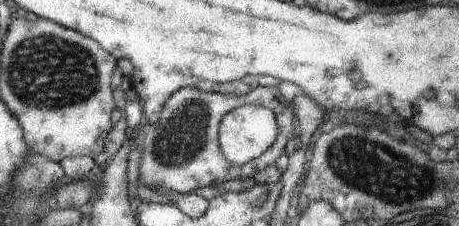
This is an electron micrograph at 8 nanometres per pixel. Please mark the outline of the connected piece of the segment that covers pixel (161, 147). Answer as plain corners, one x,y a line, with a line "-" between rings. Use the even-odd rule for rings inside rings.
259,85
248,94
232,95
208,93
196,87
184,87
166,100
156,124
143,123
136,129
134,142
140,148
138,183
149,189
194,192
197,188
214,186
231,179
253,177
269,164
274,164
282,154
288,141
298,134
293,103
282,98
279,87
-
254,105
267,108
277,122
277,137
274,144
260,157
240,167
230,165
224,158
219,144
219,126
222,118
235,108

